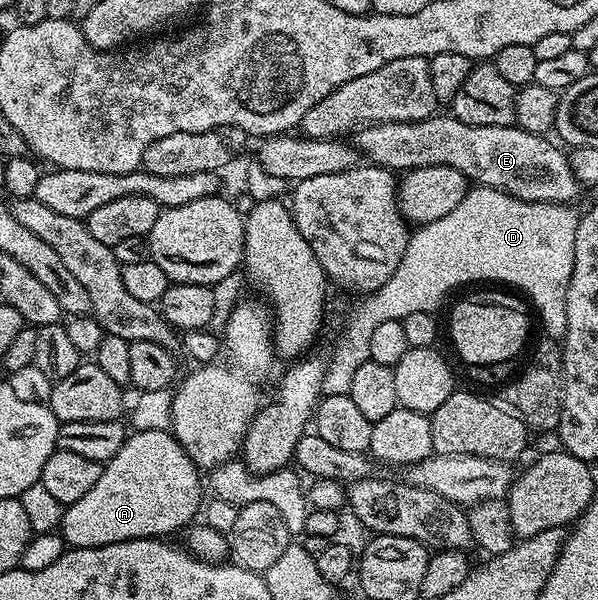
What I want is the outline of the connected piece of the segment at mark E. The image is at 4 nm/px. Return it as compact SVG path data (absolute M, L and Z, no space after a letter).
M433 116L422 120L421 122L374 122L370 126L362 126L354 134L354 145L361 155L364 154L369 163L374 166L383 166L384 169L393 172L407 172L417 170L418 168L426 168L427 166L445 166L446 168L458 168L458 172L465 174L473 183L481 186L489 186L495 190L506 192L515 198L521 198L527 202L562 202L565 204L575 203L575 198L582 193L580 182L574 176L574 172L568 163L568 154L555 141L547 142L549 139L543 134L535 134L534 132L526 132L521 126L515 124L510 126L475 126L474 124L462 124L462 120L451 116Z

